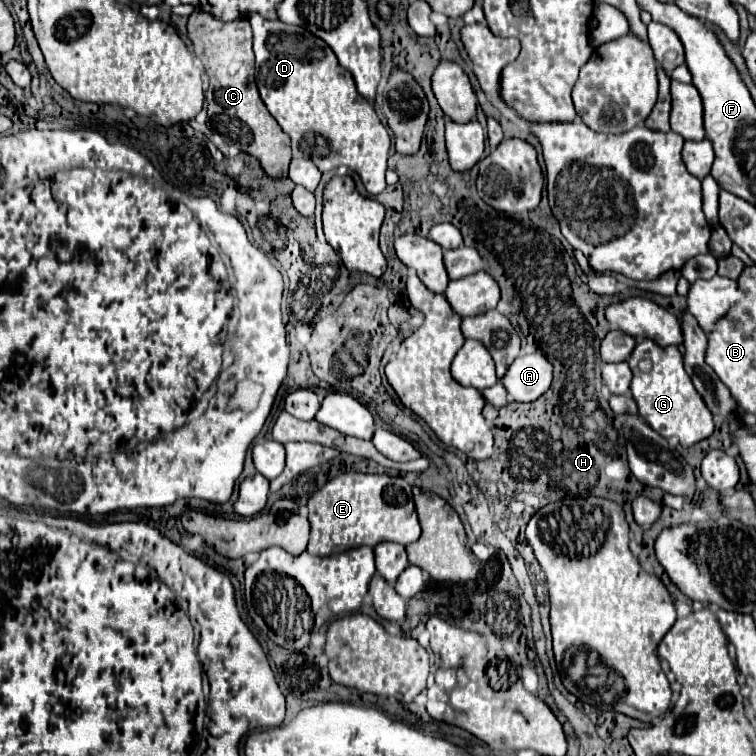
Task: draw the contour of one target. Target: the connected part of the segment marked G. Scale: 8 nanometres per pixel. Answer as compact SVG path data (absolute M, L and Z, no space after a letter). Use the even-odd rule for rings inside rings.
M642 340L636 344L634 352L630 354L630 370L634 374L632 378L632 396L638 404L638 414L650 424L656 432L660 432L664 438L678 436L678 442L688 448L704 438L708 438L714 432L714 420L710 410L706 408L702 396L696 392L690 376L684 370L682 364L682 354L676 346L658 346L654 340ZM640 360L650 360L652 370L650 372L640 372L638 362Z

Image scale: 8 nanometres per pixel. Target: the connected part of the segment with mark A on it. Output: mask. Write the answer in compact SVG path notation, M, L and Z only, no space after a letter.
M542 352L518 356L508 366L502 382L516 402L532 402L550 388L552 364Z

